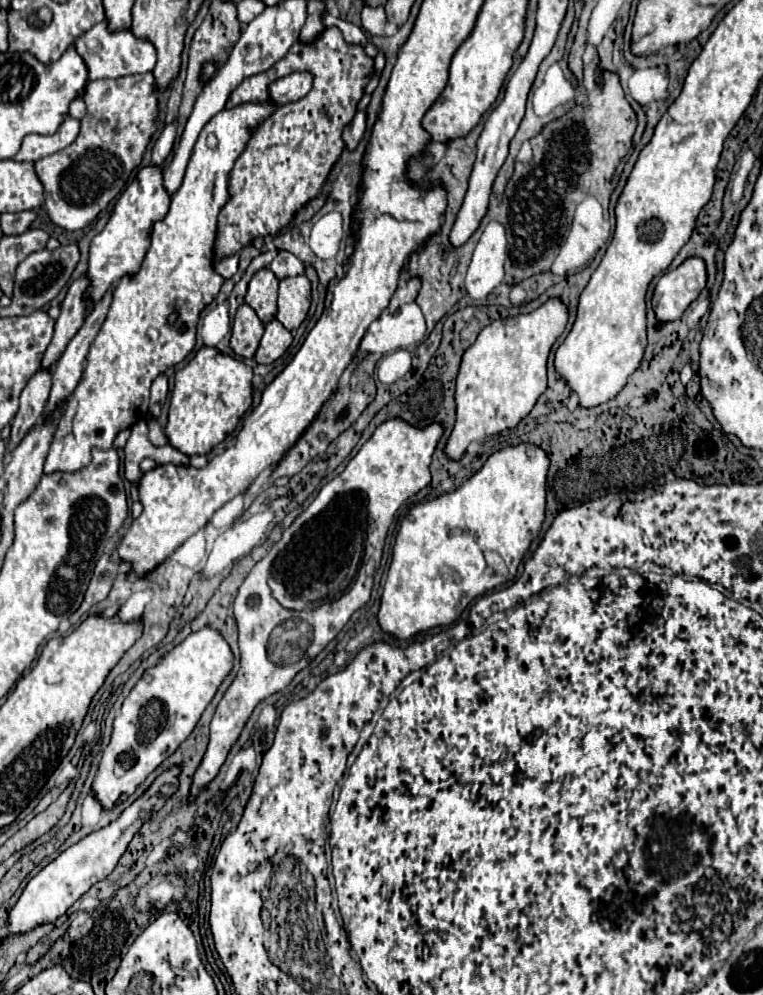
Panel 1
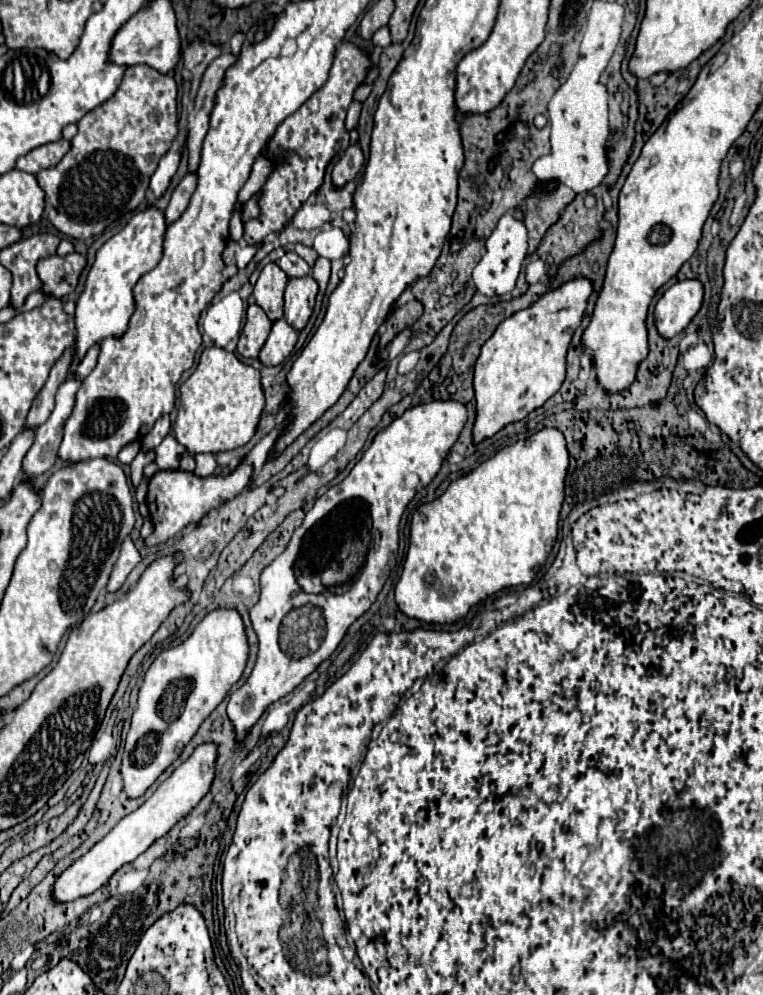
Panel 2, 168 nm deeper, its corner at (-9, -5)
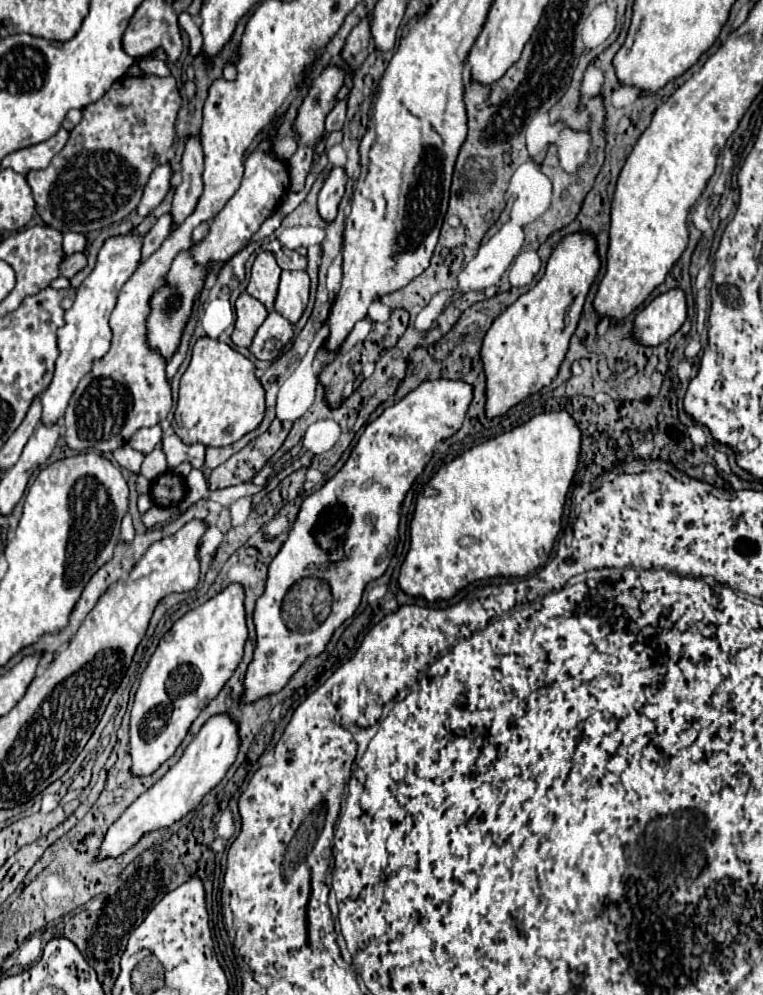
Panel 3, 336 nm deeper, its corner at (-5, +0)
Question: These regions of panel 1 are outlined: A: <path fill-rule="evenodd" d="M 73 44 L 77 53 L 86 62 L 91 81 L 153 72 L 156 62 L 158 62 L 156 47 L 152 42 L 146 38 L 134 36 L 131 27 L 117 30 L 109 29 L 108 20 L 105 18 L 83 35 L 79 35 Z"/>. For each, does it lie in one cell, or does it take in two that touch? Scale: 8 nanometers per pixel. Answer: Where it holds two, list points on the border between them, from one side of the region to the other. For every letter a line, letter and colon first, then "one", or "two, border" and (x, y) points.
A: one

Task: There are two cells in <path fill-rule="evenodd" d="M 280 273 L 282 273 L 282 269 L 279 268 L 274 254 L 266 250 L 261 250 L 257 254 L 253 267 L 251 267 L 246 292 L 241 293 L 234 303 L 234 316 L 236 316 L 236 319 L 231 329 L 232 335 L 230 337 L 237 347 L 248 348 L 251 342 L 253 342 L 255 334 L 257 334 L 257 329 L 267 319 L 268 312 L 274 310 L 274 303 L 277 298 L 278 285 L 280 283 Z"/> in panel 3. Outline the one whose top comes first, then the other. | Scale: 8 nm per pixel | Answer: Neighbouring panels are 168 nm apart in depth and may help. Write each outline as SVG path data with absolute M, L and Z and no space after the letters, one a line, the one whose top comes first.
M261 250L257 254L253 267L251 267L246 292L251 297L261 301L268 312L274 310L274 303L280 283L280 273L282 273L282 269L279 268L274 254Z
M247 292L241 293L234 304L236 319L230 337L237 347L248 348L257 334L257 329L267 319L268 311L261 301Z

